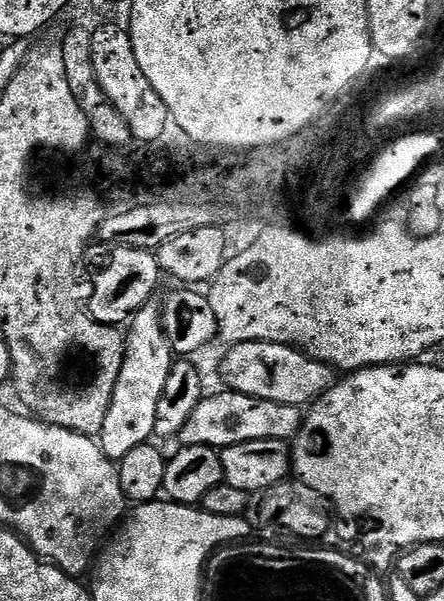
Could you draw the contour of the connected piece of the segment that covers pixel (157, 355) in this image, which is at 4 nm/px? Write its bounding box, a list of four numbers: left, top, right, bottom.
[99,303,175,463]

